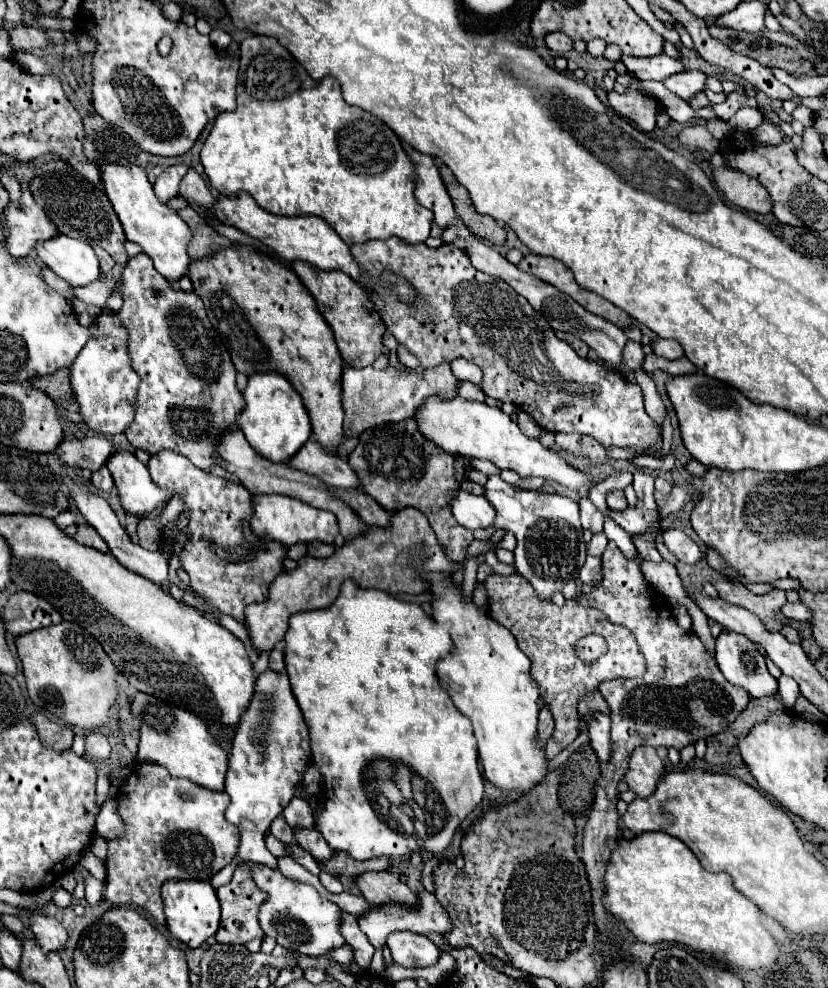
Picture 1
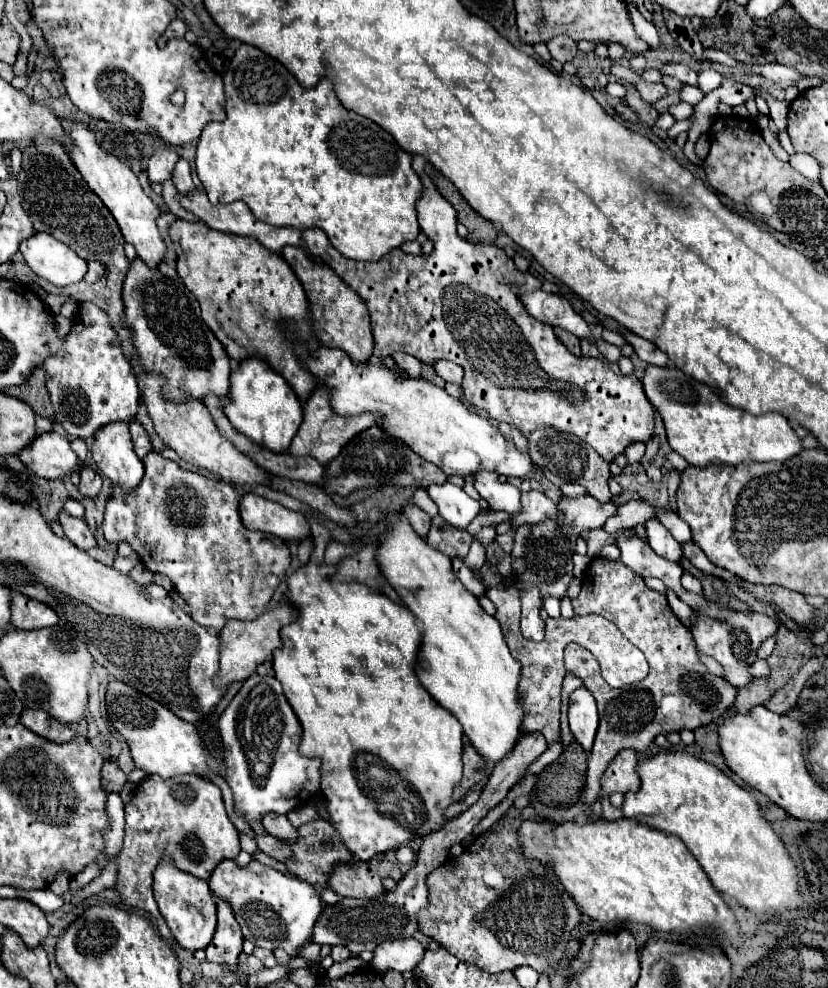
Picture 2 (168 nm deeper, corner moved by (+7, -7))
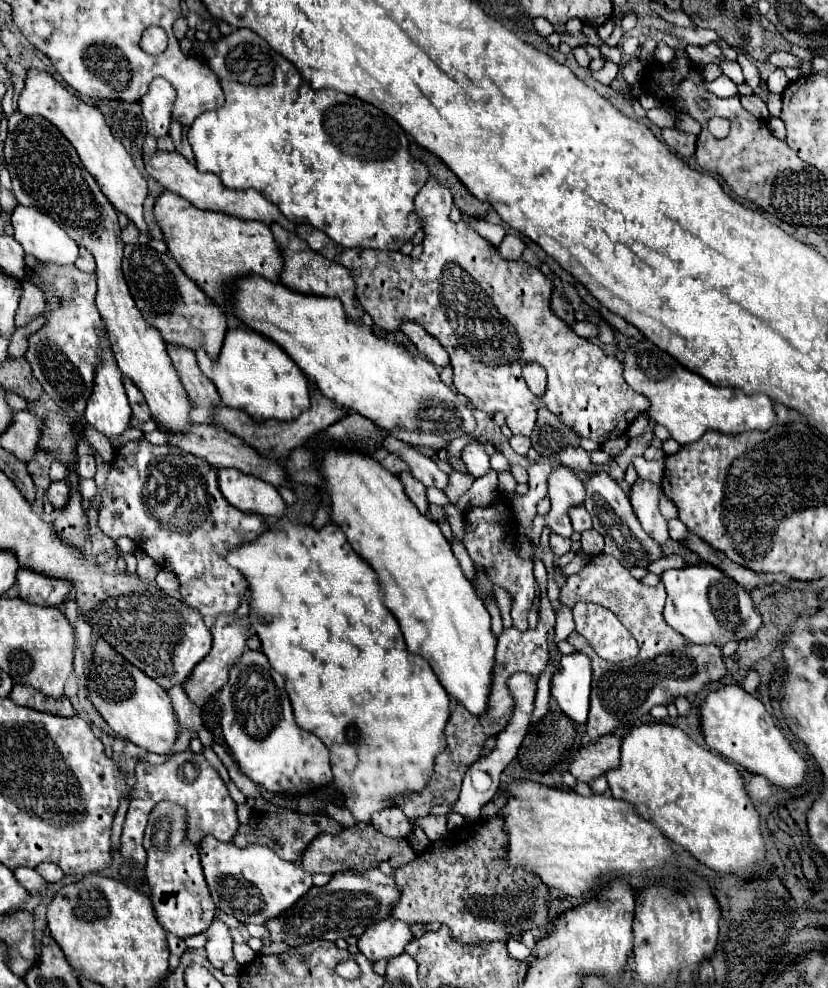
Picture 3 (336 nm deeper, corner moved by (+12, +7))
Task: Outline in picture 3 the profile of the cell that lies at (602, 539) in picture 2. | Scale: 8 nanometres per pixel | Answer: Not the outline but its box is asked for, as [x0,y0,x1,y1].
[568,505,592,533]

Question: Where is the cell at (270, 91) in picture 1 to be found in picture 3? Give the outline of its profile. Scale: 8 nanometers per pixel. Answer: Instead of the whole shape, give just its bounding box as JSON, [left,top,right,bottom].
[188,29,430,251]

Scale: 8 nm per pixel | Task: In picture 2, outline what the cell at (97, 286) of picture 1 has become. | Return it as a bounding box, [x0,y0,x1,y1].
[45,293,79,313]

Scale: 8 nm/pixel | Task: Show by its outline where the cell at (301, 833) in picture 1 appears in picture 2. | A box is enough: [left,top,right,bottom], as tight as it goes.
[261,813,297,841]

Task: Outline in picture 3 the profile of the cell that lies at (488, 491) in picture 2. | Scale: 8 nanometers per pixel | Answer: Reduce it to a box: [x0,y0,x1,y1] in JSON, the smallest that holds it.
[462,441,490,477]

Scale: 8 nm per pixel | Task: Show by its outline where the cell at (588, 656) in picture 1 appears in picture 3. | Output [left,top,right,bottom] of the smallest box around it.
[560,555,726,741]

